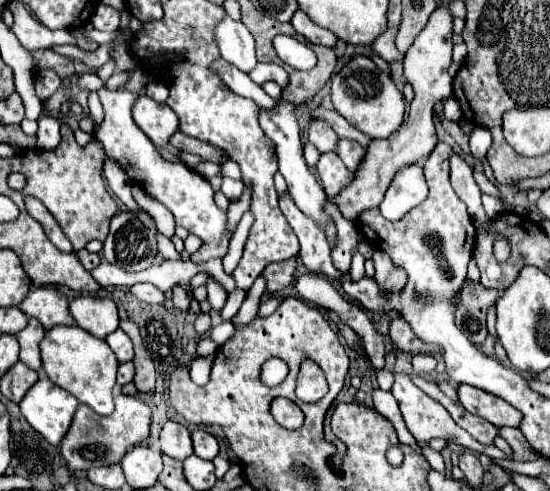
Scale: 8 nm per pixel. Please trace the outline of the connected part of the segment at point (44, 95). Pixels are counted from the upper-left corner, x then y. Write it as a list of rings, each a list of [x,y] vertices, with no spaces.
[[[39,69],[39,77],[35,81],[35,91],[41,101],[47,101],[59,89],[61,77],[53,69]]]

